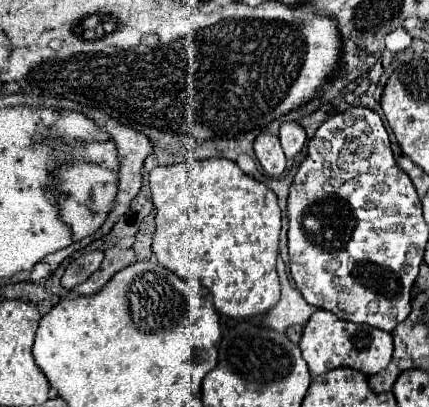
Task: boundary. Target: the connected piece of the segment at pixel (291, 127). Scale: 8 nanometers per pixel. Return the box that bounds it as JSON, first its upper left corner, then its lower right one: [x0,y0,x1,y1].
[279,121,305,159]

